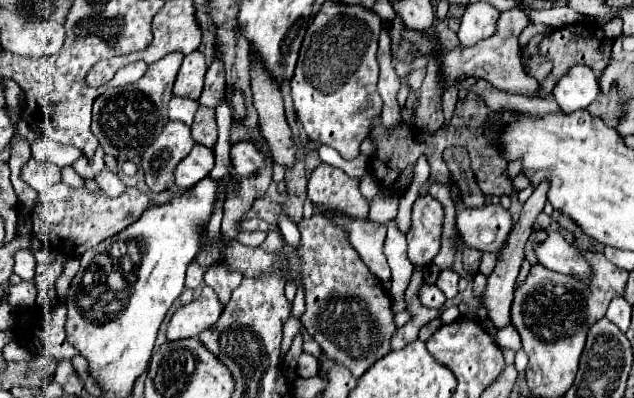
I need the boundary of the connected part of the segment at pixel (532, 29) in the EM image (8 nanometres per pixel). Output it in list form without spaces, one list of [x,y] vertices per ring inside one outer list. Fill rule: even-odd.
[[[528,24],[528,26],[522,30],[519,36],[520,47],[528,44],[528,40],[530,40],[532,36],[536,36],[536,34],[542,34],[542,32],[546,32],[546,26],[544,26],[544,24]]]

